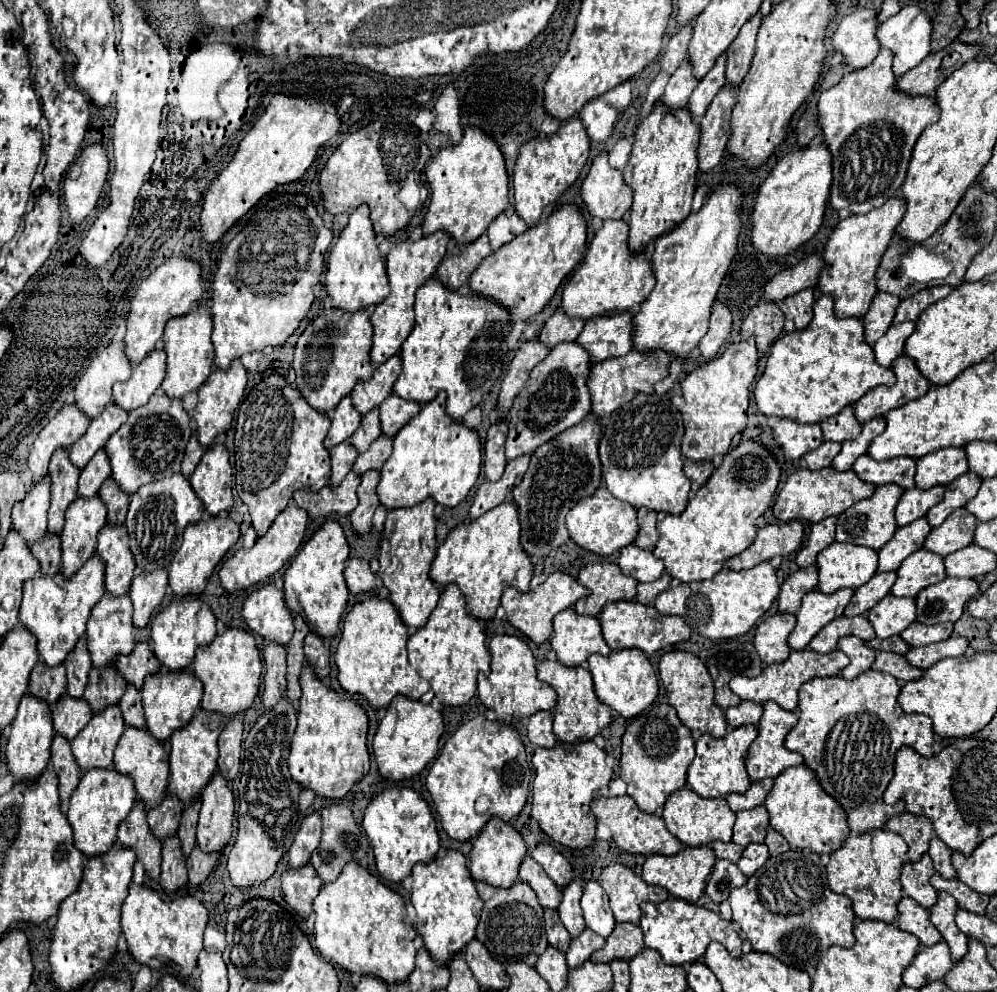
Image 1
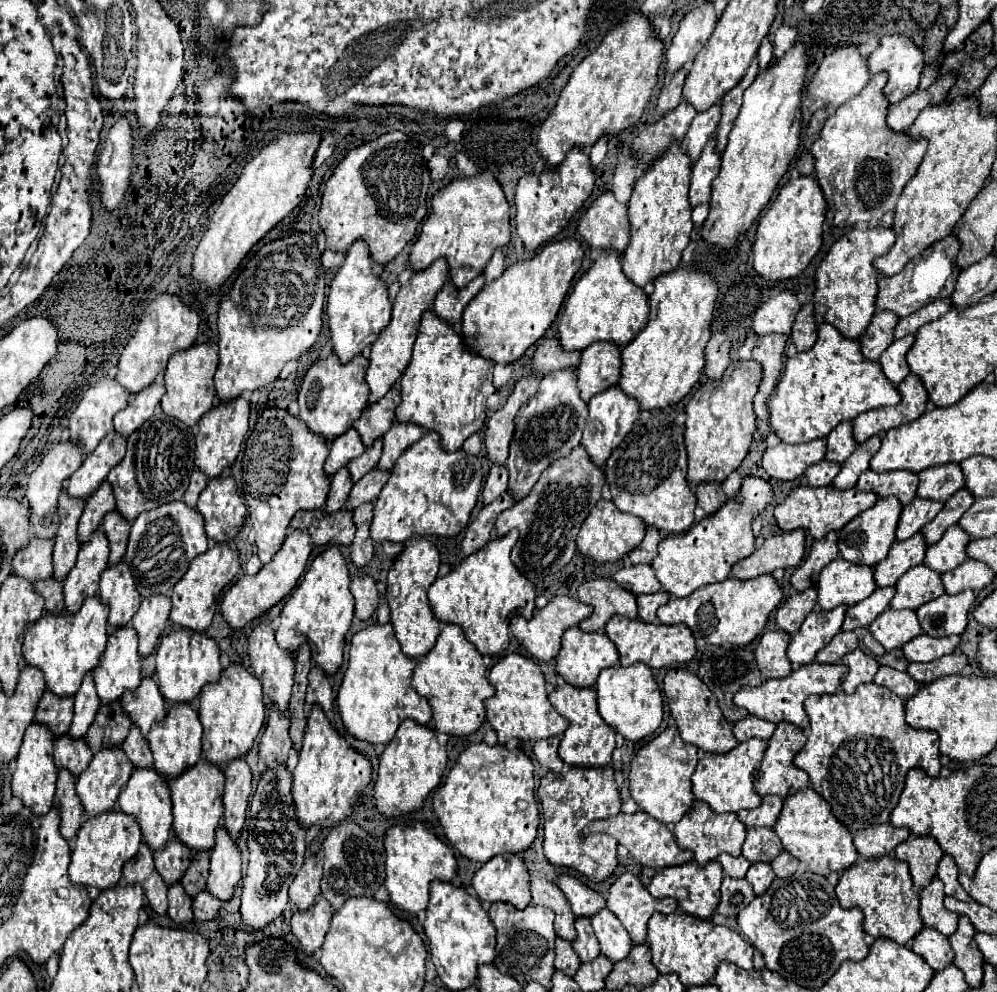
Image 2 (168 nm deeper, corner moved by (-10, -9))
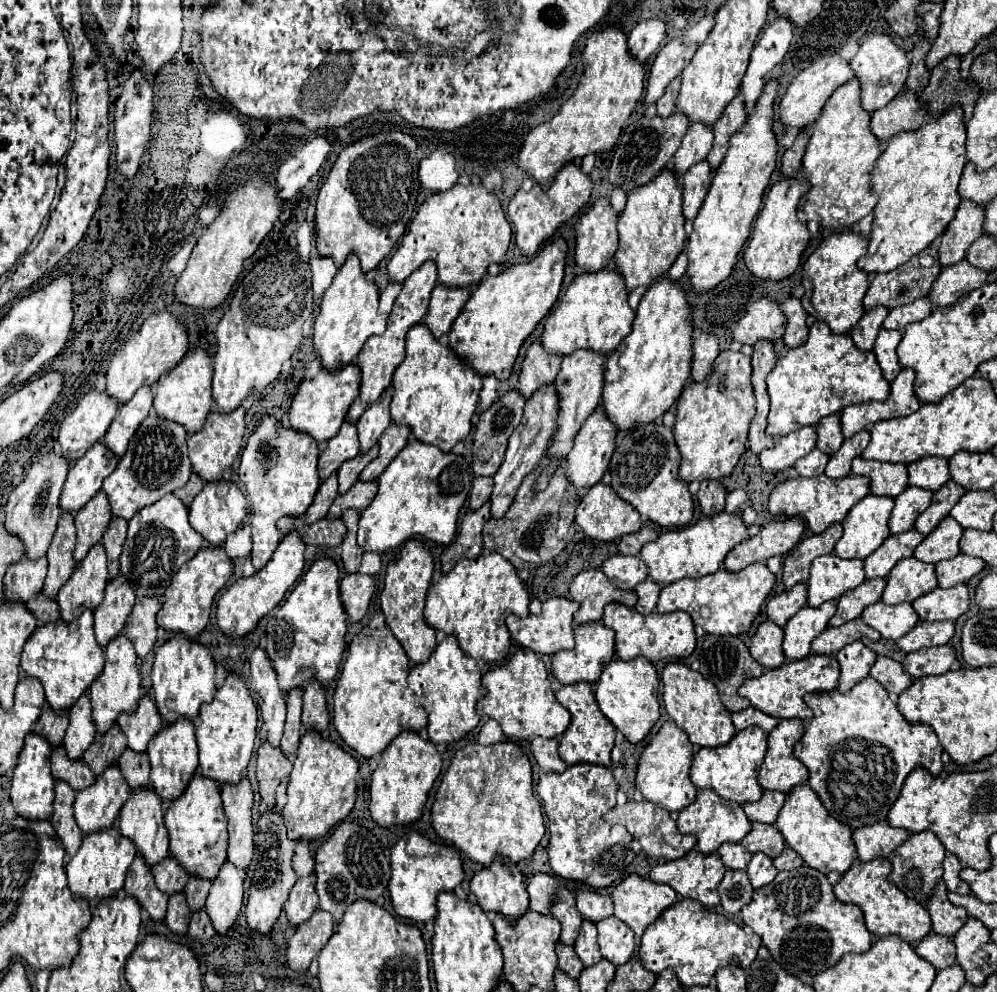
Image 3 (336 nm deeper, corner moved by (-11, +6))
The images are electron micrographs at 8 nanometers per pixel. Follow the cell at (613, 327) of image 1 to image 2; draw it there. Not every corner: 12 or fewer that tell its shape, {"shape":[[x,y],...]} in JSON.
{"shape":[[593,344],[575,368],[583,402],[621,372],[615,344]]}

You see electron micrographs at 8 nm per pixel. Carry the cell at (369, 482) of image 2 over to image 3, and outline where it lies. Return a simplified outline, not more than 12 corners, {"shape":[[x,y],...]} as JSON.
{"shape":[[376,479],[356,481],[338,495],[328,517],[336,519],[350,507],[366,509],[378,489]]}

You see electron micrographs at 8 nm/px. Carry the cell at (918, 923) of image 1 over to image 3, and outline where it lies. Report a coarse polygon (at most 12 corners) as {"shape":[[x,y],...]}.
{"shape":[[928,933],[914,949],[936,971],[956,963],[952,937]]}

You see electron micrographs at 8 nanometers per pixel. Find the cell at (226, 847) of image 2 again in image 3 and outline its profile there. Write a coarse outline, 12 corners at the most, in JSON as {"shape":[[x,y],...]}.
{"shape":[[230,861],[220,867],[208,915],[226,933],[240,913],[242,873]]}

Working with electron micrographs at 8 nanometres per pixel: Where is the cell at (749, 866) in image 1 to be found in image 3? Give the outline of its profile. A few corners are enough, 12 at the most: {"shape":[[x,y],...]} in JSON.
{"shape":[[754,853],[746,867],[754,889],[768,885],[776,877],[772,859]]}

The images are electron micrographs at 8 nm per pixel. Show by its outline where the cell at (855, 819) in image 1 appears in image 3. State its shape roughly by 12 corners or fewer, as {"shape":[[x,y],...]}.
{"shape":[[886,821],[856,829],[860,861],[890,857],[908,839]]}

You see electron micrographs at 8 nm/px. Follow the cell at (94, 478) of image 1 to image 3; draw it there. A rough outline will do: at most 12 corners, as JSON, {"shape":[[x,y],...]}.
{"shape":[[96,493],[74,517],[76,561],[102,539],[112,519],[108,497]]}

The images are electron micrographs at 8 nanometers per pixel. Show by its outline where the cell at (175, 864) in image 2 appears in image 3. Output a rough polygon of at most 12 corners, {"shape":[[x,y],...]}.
{"shape":[[172,855],[154,873],[158,889],[168,895],[182,891],[188,873]]}

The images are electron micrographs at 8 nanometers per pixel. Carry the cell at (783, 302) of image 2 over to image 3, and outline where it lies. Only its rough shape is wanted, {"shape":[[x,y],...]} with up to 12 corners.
{"shape":[[768,297],[754,301],[734,339],[754,345],[784,335],[784,311]]}

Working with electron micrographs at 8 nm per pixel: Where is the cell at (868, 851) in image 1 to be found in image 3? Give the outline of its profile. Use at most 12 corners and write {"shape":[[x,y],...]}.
{"shape":[[884,857],[858,861],[834,885],[864,911],[876,937],[908,943],[932,931],[930,915],[888,881]]}

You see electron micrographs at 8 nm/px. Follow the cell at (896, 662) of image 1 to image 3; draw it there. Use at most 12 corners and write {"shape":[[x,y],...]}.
{"shape":[[878,657],[870,677],[896,699],[912,677],[902,663]]}

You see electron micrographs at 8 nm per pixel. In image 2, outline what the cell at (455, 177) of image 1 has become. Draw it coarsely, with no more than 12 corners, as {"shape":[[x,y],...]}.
{"shape":[[481,172],[431,200],[411,248],[419,272],[437,258],[455,288],[509,244],[509,204]]}

